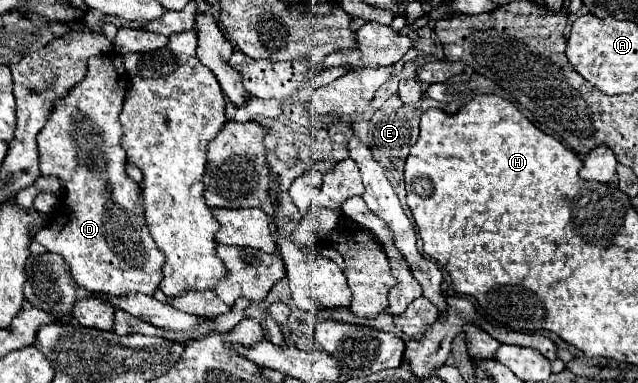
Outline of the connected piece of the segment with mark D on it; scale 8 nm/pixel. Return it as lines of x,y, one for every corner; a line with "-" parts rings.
115,53
115,55
105,55
105,57
93,57
89,61
89,69
87,69
87,77
77,83
71,93
67,97
63,97
63,101
57,101
55,103
55,109
51,111
45,127
39,131
37,135
37,151
39,151
39,171
41,175
57,175
63,185
65,185
65,199
63,199
63,205
57,213
55,213
55,223
49,223
49,227
45,227
43,231
39,231
35,235
35,241
39,241
41,245
45,245
47,251
51,253
59,253
65,263
71,267
71,275
75,279
75,283
79,287
83,287
85,291
103,291
103,293
109,293
109,295
127,295
127,293
145,293
145,295
153,295
153,291
157,289
157,285
161,283
161,267
165,263
165,255
163,251
155,245
149,229
147,229
147,221
145,221
145,213
143,213
143,195
141,195
141,187
139,183
135,183
127,173
125,173
125,151
121,147
121,123
119,123
119,113
123,109
123,97
125,97
125,91
129,87
129,81
127,81
127,71
123,67
123,59

